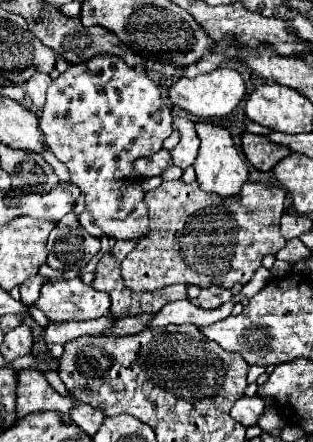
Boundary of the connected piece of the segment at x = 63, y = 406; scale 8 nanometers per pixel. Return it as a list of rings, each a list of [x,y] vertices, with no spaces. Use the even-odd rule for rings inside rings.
[[[24,369],[18,371],[18,417],[26,417],[30,413],[38,411],[56,411],[62,415],[66,423],[72,423],[70,411],[74,407],[74,401],[70,397],[62,397],[52,389],[52,385],[46,381],[42,371]]]

